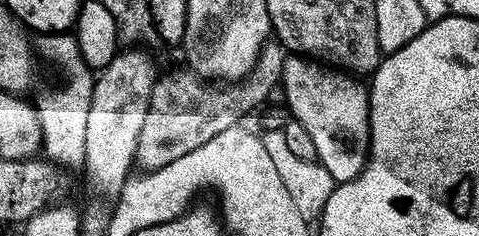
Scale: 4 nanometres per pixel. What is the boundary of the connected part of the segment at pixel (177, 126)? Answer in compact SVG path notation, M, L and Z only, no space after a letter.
M268 43L259 52L259 58L255 60L254 67L246 77L234 83L208 83L204 78L194 72L171 73L168 77L160 76L155 82L155 87L151 92L151 102L149 111L145 115L145 124L141 127L141 135L137 139L137 151L135 152L134 164L140 170L150 171L160 169L173 159L181 159L181 155L189 155L189 151L194 151L202 144L209 142L209 139L226 131L229 127L240 124L247 112L258 110L260 106L268 100L271 92L276 92L283 75L283 63L285 60L285 50L278 43Z

